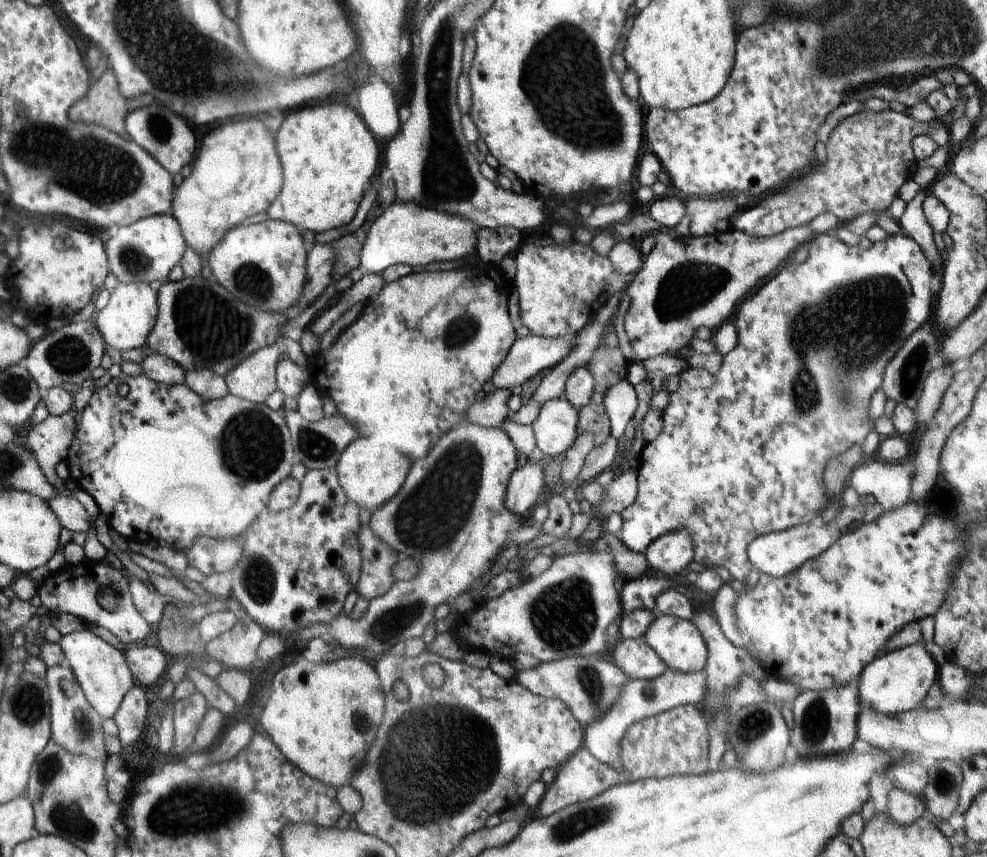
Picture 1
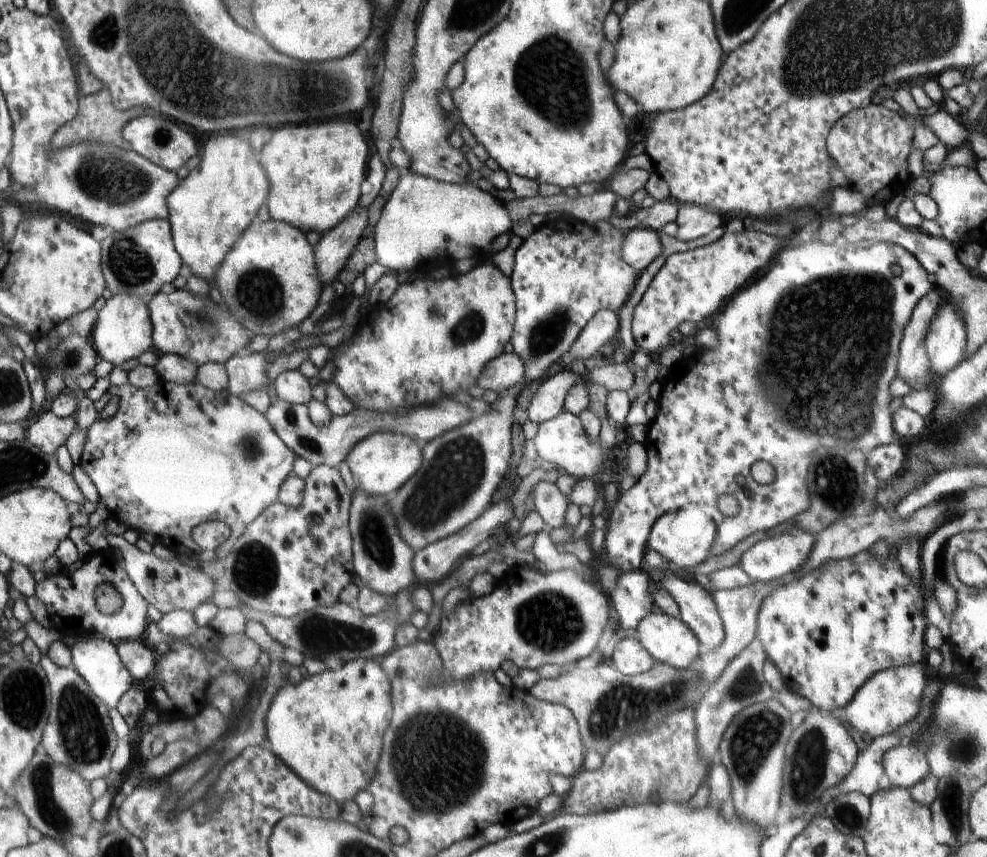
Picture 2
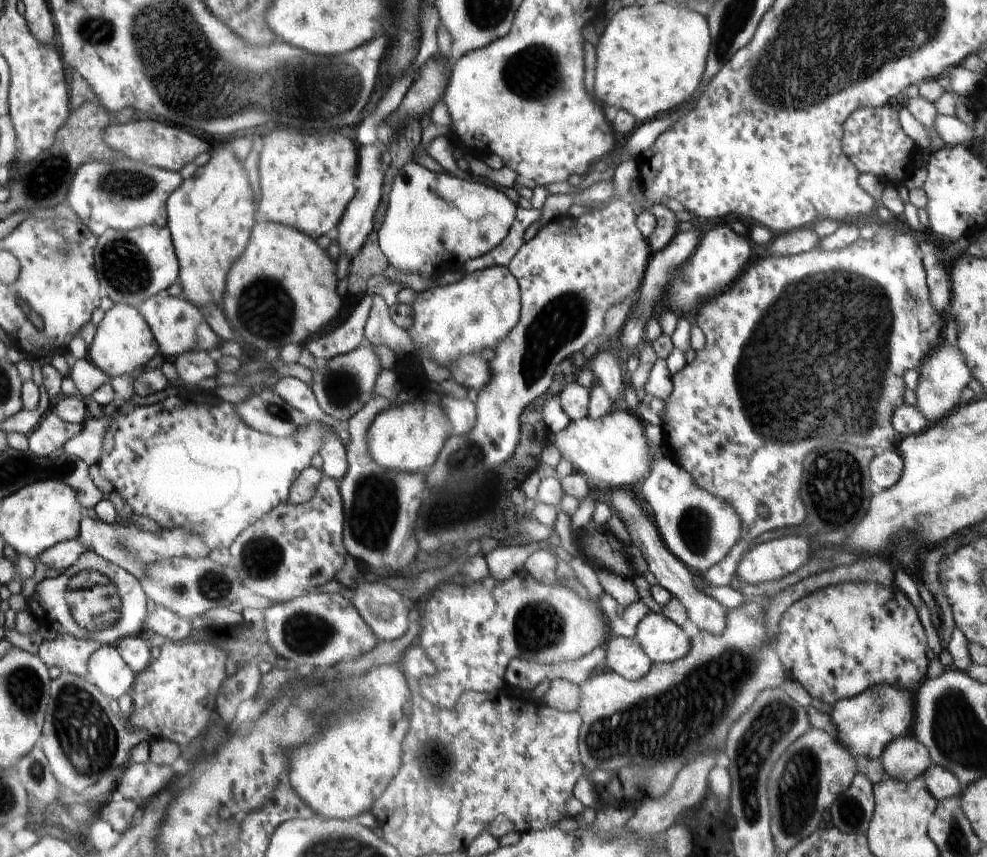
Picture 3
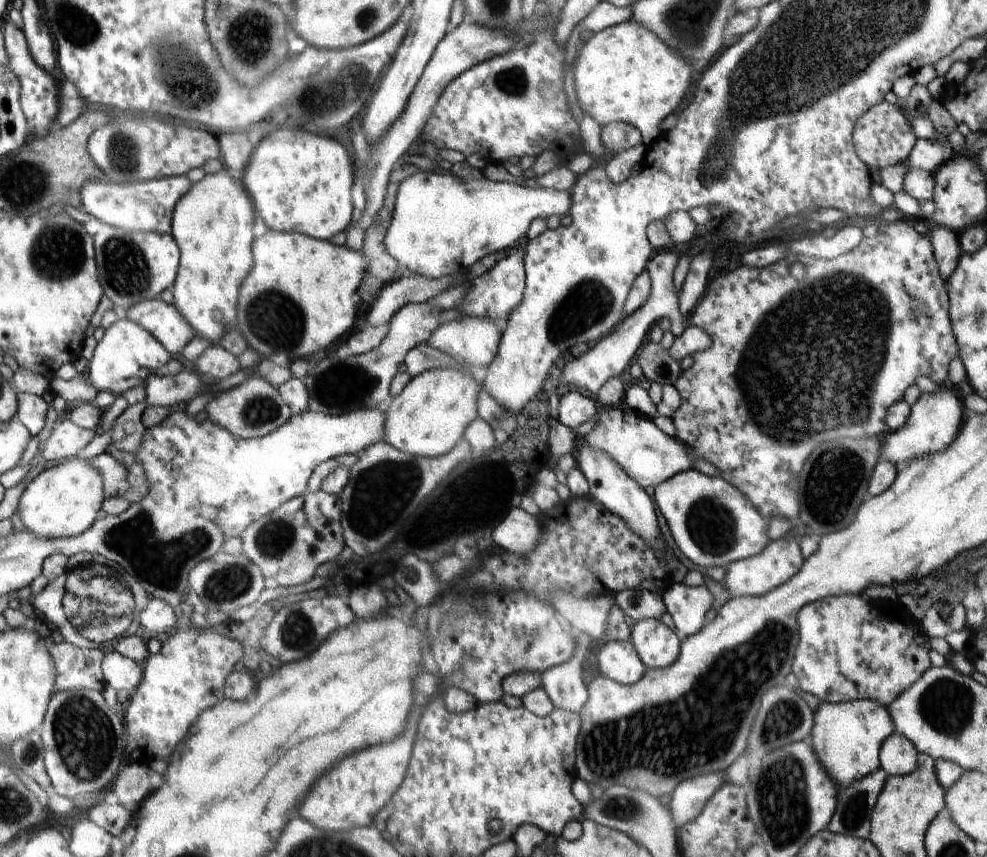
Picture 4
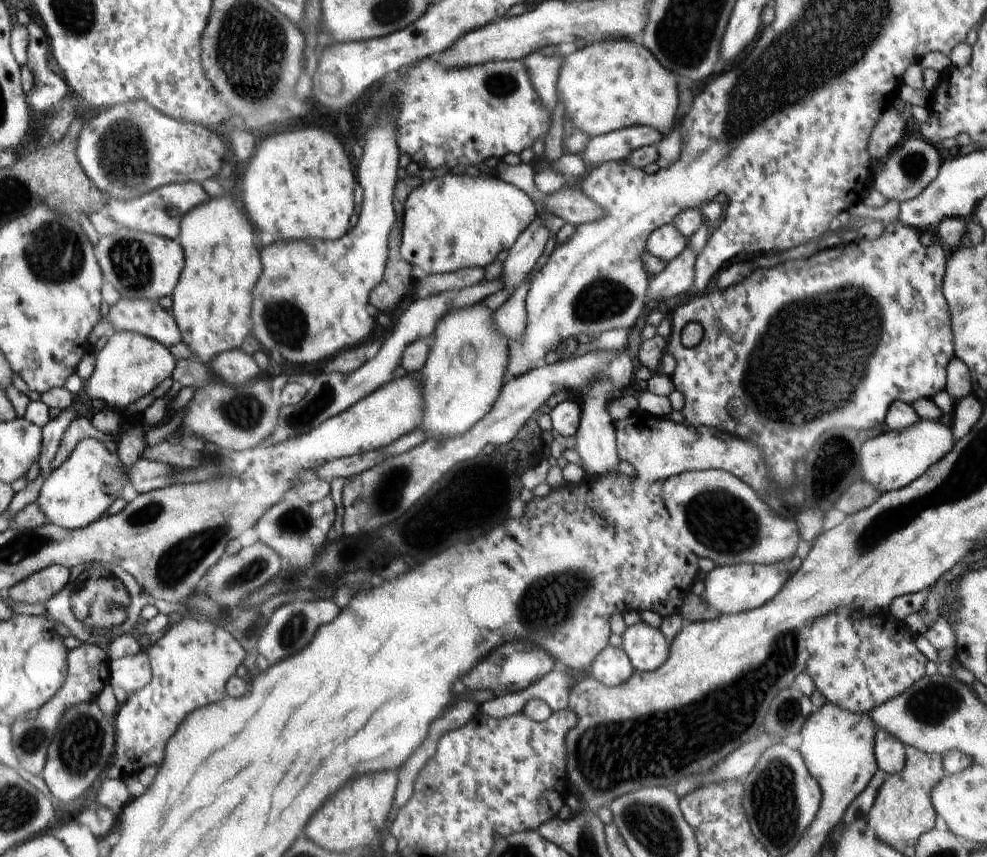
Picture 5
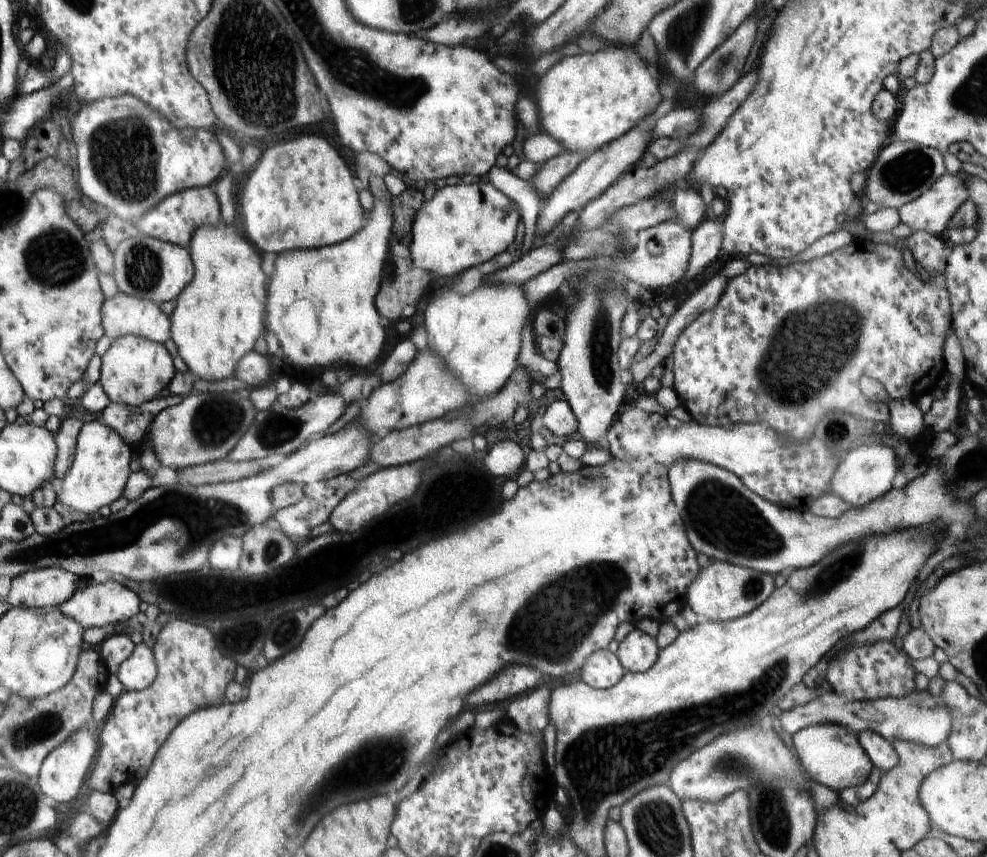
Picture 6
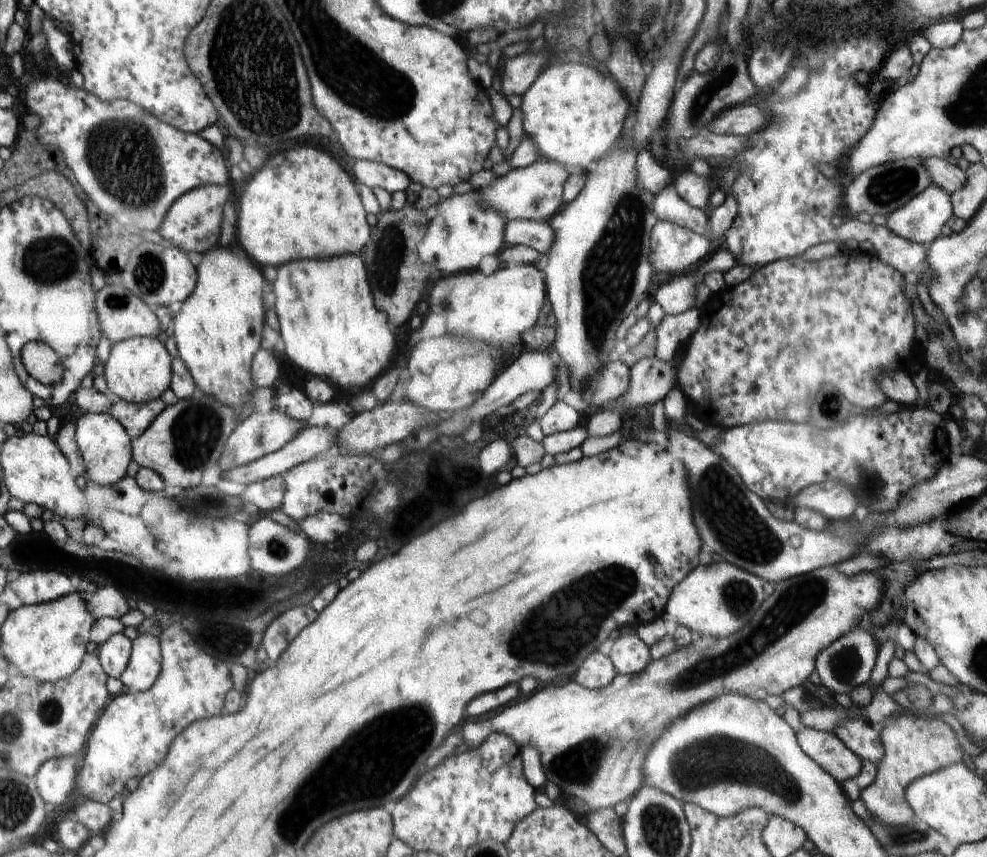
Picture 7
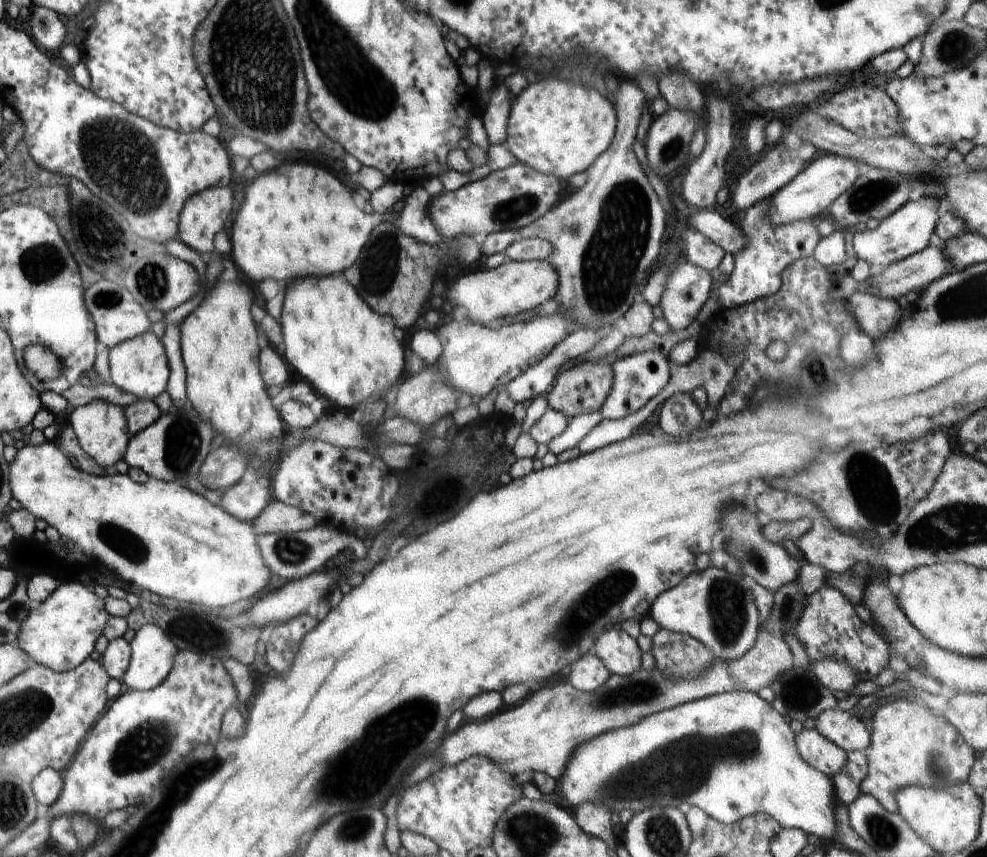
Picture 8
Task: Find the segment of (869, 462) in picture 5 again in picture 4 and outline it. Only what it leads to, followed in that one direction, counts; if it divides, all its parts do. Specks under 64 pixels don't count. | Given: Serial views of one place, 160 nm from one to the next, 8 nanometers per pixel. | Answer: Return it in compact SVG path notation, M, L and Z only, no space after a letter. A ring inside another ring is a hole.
M940 387L940 392L935 395L922 393L920 399L911 406L906 424L894 432L886 432L882 437L879 452L879 462L892 463L899 471L913 459L921 455L933 455L945 451L956 438L961 429L963 416L963 402L956 396L955 391Z

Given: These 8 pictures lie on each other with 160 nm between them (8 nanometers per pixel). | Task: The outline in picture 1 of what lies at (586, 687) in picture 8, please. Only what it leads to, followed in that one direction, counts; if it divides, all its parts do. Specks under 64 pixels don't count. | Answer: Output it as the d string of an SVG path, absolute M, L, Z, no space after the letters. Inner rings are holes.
M644 637L620 638L614 648L614 664L630 679L652 680L664 673L665 662Z

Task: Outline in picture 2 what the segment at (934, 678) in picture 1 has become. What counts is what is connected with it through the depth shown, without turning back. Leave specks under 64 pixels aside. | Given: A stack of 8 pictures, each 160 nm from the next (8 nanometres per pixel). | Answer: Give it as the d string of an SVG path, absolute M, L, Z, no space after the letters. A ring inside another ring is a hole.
M926 663L878 671L856 691L854 698L846 705L842 716L856 730L860 730L860 733L868 734L872 738L898 732L897 728L910 722L910 720L914 720L920 712L924 688L929 682L928 673L929 668Z

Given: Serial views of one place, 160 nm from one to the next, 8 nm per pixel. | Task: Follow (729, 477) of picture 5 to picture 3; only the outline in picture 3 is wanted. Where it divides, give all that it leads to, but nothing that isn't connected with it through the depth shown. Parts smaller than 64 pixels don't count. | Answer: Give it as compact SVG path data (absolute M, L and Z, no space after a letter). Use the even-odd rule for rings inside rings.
M656 454L654 458L650 474L636 490L639 496L650 504L653 522L657 526L666 548L693 573L702 572L703 574L711 566L718 564L730 552L732 546L741 540L741 516L722 497L717 497L698 486L697 482L693 481L693 476L681 469L681 466L674 460L661 454Z

